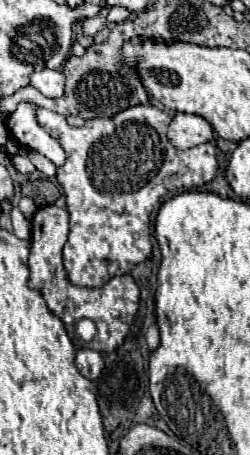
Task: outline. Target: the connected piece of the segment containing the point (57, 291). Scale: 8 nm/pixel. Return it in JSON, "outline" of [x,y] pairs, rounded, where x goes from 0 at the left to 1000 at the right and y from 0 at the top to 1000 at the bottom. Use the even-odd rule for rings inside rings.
{"outline":[[[172,451],[140,464],[132,486],[124,486],[124,556],[116,556],[116,631],[148,635],[172,657],[188,662],[188,675],[212,692],[228,692],[268,723],[268,736],[284,741],[292,758],[308,767],[356,763],[404,776],[452,771],[468,758],[492,754],[500,736],[516,732],[532,701],[548,692],[548,675],[556,675],[556,631],[532,618],[532,609],[516,600],[452,609],[436,622],[420,622],[396,635],[332,635],[332,631],[300,631],[276,622],[260,587],[252,587],[252,538],[268,530],[268,512],[276,512],[276,468],[228,451]],[[316,701],[364,701],[388,714],[388,736],[372,741],[372,749],[340,754],[324,745],[308,745],[300,736],[300,710]]]}

